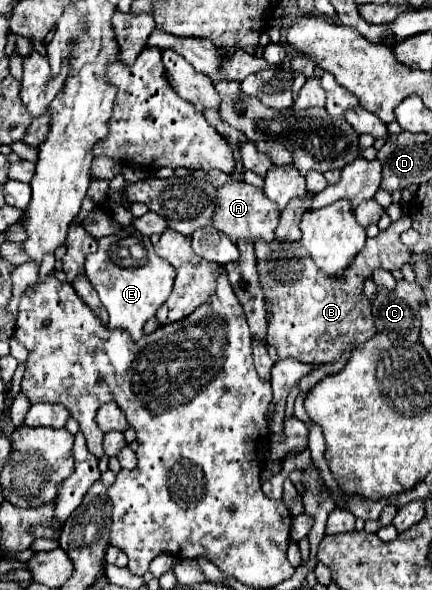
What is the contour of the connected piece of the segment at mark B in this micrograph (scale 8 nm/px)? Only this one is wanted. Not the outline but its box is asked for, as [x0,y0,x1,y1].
[256,217,412,365]

